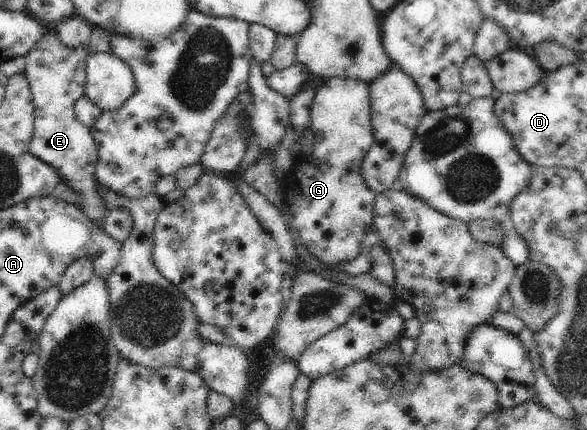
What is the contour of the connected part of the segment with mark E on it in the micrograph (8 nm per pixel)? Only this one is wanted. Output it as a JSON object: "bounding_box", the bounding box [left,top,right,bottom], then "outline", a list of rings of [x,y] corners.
{"bounding_box":[25,30,109,228],"outline":[[[55,30],[46,31],[25,56],[25,77],[30,83],[35,106],[33,137],[29,152],[51,166],[58,178],[81,200],[79,209],[94,226],[102,228],[109,210],[99,192],[96,169],[98,151],[92,131],[76,116],[76,103],[85,95],[85,68],[83,52],[61,45]]]}

